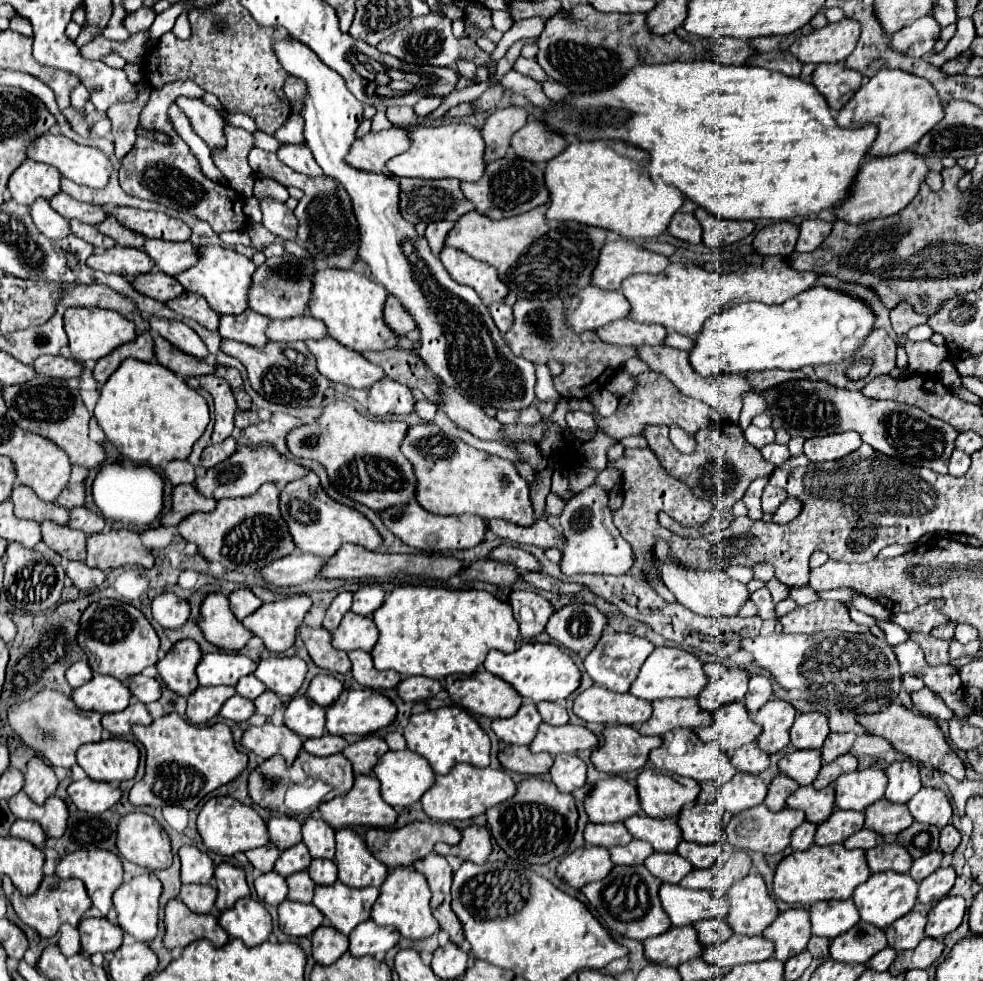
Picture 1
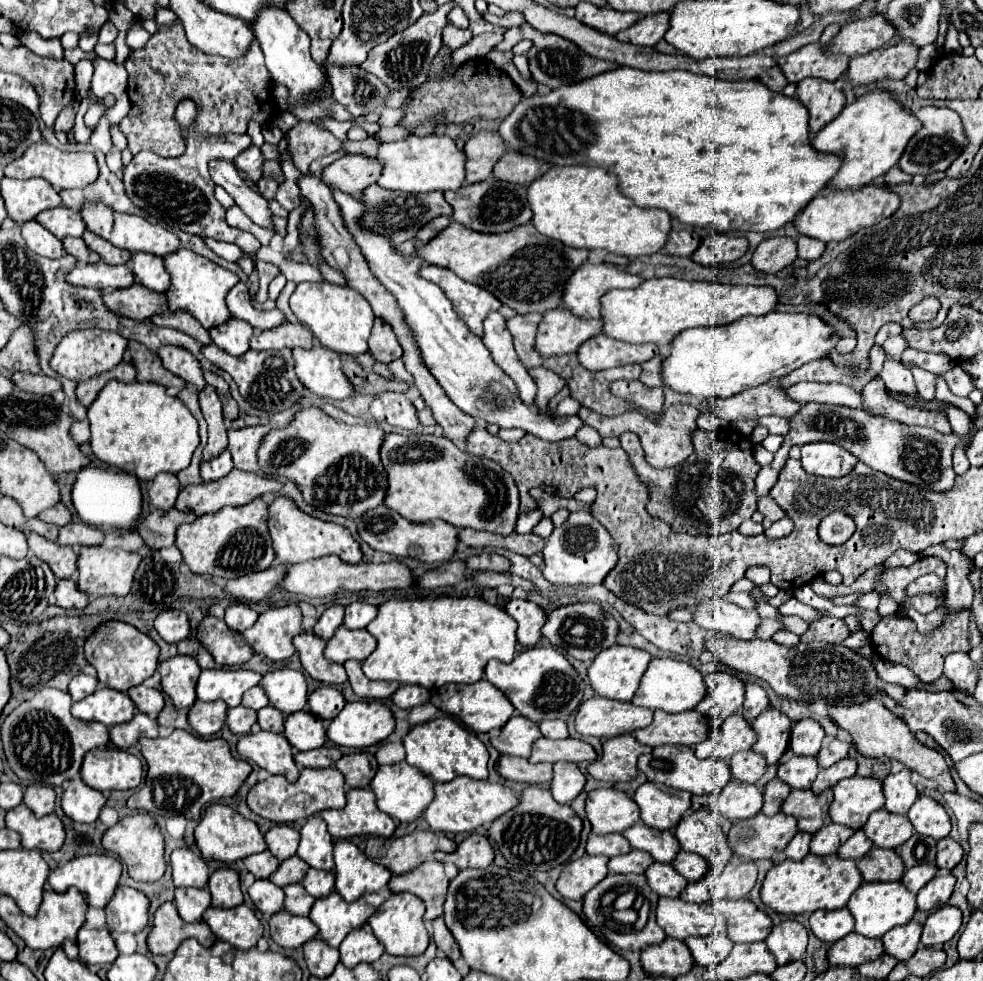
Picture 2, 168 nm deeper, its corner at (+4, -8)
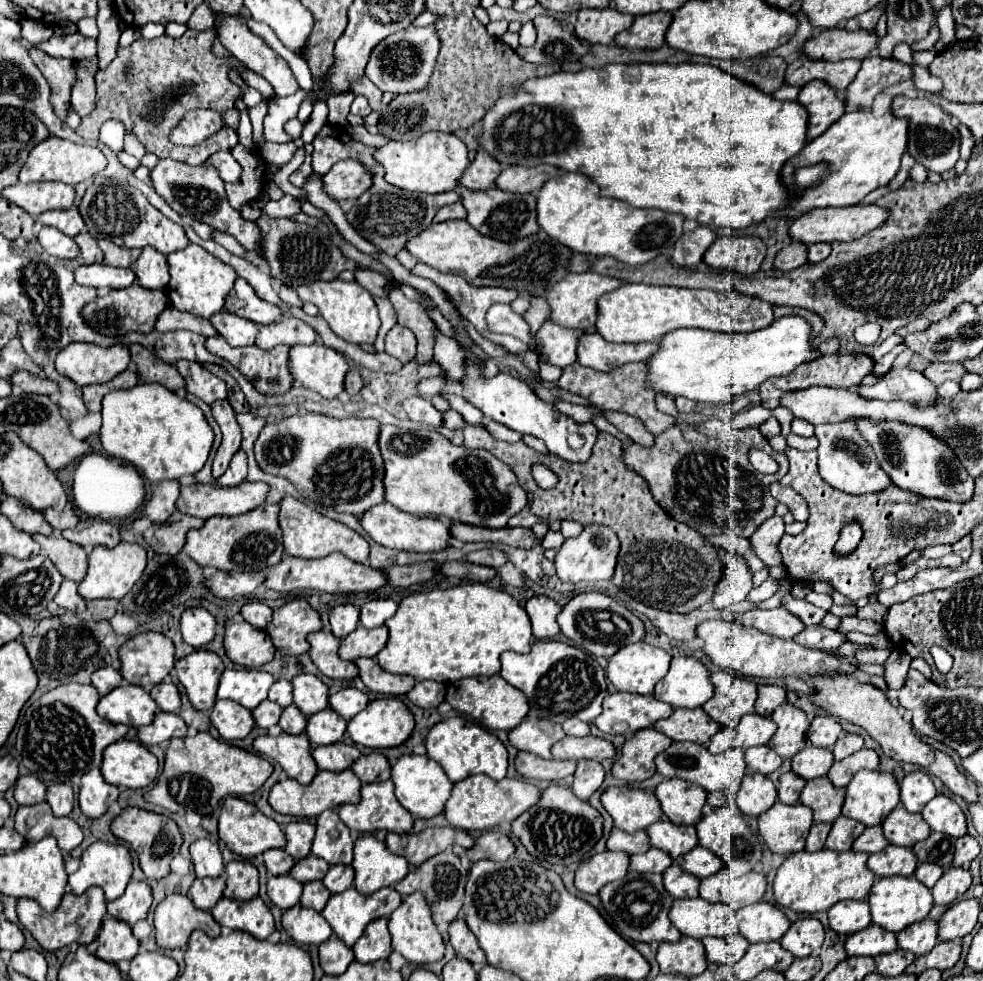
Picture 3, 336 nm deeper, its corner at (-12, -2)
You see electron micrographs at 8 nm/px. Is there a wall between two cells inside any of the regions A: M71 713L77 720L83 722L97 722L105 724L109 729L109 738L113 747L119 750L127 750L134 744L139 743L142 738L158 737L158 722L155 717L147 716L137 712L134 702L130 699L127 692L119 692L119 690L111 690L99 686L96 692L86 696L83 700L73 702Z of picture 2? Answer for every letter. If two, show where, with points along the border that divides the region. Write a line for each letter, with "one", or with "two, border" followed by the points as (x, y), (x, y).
A: two, border (137, 712), (127, 721), (116, 723), (109, 729)

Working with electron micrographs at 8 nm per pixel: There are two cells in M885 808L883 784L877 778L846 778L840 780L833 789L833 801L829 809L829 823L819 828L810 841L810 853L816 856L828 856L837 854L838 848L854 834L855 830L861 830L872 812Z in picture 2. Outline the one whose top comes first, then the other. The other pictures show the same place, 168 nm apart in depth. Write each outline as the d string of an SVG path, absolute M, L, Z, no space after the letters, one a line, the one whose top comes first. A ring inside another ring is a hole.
M846 778L833 789L829 821L861 830L872 812L885 808L883 784L877 778Z
M829 822L823 828L819 828L810 841L810 853L816 856L828 856L837 854L838 848L854 834L855 830Z

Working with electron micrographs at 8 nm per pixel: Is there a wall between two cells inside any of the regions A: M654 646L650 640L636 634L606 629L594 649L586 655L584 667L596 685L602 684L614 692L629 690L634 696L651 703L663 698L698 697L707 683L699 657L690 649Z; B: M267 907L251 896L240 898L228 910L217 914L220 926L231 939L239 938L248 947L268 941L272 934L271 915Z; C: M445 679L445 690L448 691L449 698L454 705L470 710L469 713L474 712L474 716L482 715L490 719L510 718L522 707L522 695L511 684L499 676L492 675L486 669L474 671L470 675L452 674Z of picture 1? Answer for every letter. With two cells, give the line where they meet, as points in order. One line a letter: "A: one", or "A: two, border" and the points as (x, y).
A: two, border (655, 648), (643, 661), (629, 690)
B: one
C: one

